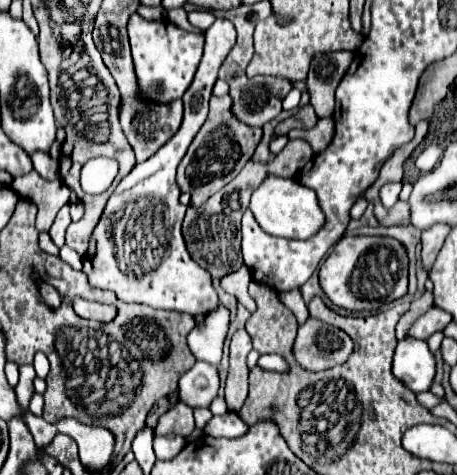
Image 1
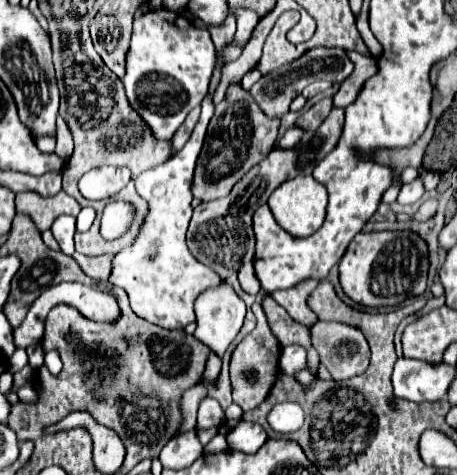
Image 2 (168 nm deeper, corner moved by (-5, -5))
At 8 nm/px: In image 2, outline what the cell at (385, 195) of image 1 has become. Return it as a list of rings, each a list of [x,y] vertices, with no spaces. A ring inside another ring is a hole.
[[[418,177],[418,179],[414,179],[412,183],[402,185],[400,195],[398,195],[398,203],[402,203],[402,205],[412,205],[412,203],[416,203],[422,195],[424,195],[424,187],[422,187],[422,181],[420,181],[420,177]]]

